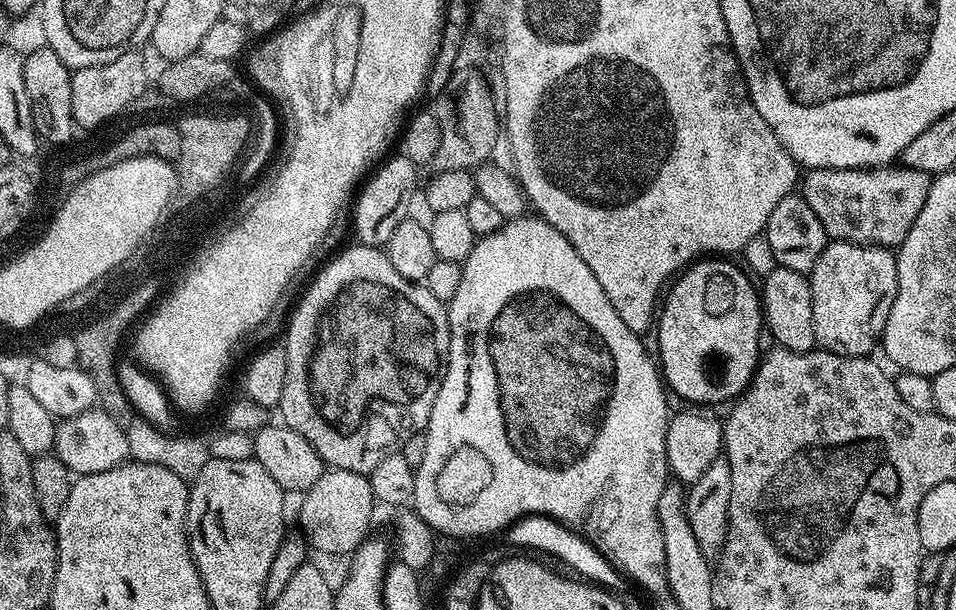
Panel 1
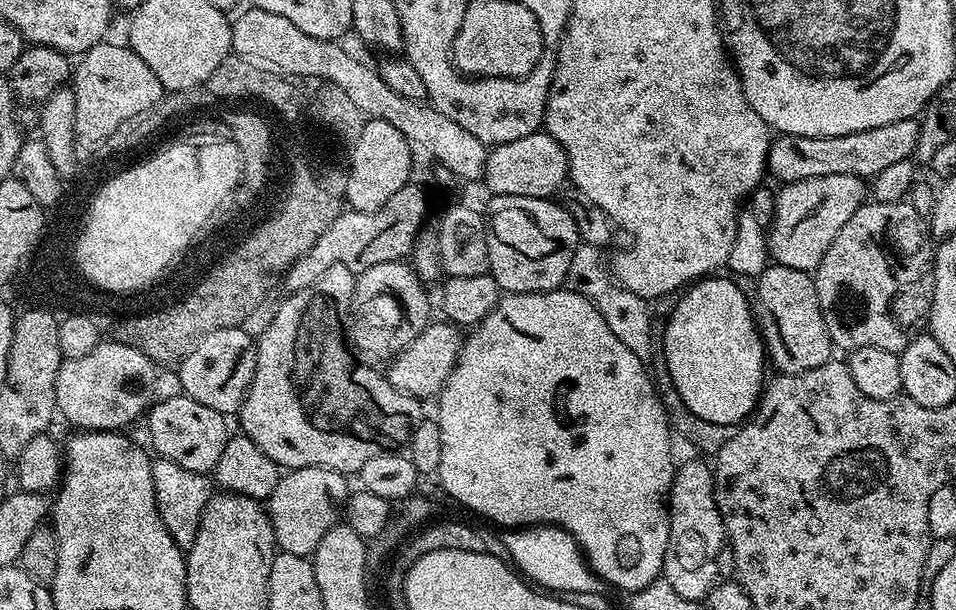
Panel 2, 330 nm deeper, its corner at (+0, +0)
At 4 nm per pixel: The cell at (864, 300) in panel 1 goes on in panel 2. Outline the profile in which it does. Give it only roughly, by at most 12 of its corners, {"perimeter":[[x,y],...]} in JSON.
{"perimeter":[[865,202],[814,270],[837,349],[925,331],[929,221]]}

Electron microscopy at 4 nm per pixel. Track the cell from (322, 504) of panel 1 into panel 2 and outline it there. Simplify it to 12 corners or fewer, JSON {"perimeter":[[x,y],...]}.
{"perimeter":[[285,471],[266,511],[279,551],[311,557],[338,523],[349,477]]}

